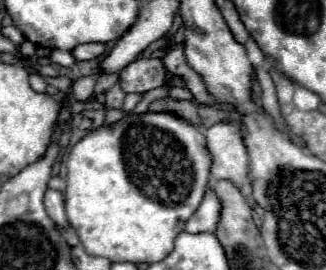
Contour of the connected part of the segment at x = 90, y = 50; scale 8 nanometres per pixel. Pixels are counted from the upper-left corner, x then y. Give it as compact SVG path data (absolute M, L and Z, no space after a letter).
M83 43L83 45L77 45L71 53L73 53L75 61L89 61L89 59L103 57L105 55L105 45L101 45L101 43Z

